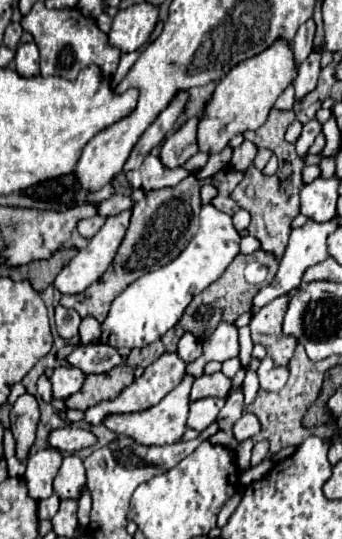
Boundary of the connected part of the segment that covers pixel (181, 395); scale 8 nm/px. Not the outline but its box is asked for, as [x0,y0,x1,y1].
[104,375,194,445]

